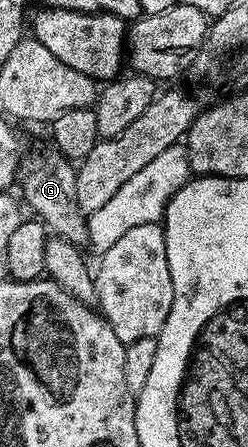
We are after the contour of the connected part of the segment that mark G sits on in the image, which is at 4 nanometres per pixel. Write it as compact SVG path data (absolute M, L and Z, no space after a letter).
M48 149L33 160L28 160L19 179L20 198L24 206L30 207L32 214L45 224L52 234L71 241L71 245L84 248L89 242L89 220L79 209L77 196L77 167L67 156L55 149Z

